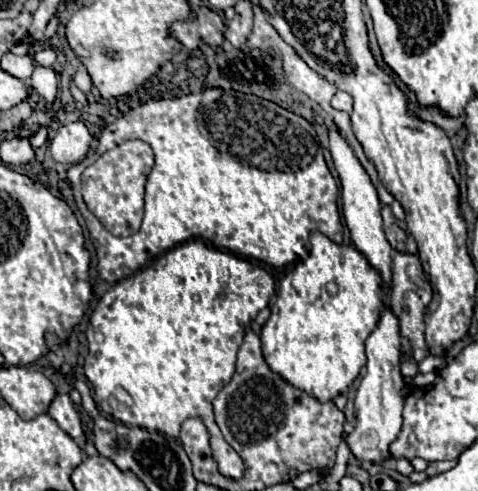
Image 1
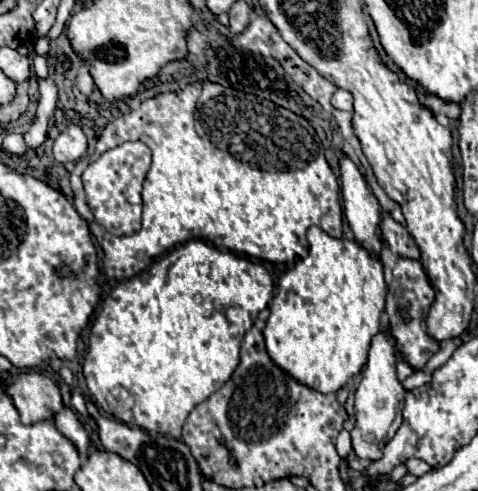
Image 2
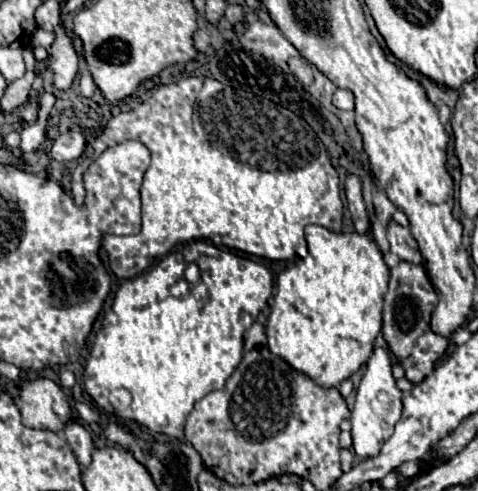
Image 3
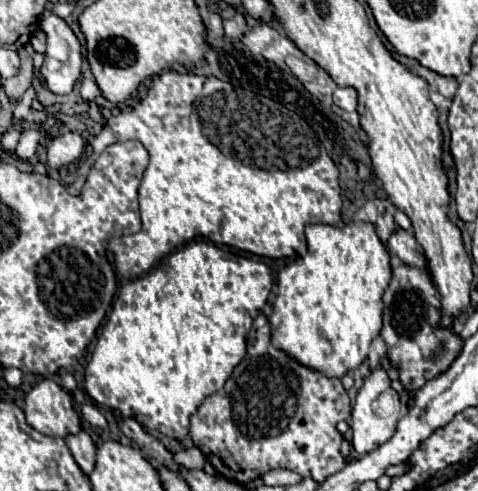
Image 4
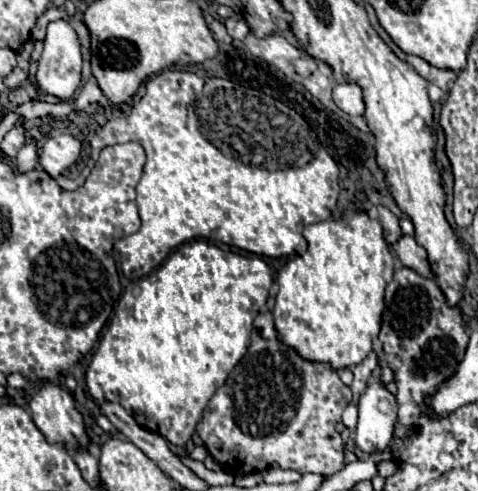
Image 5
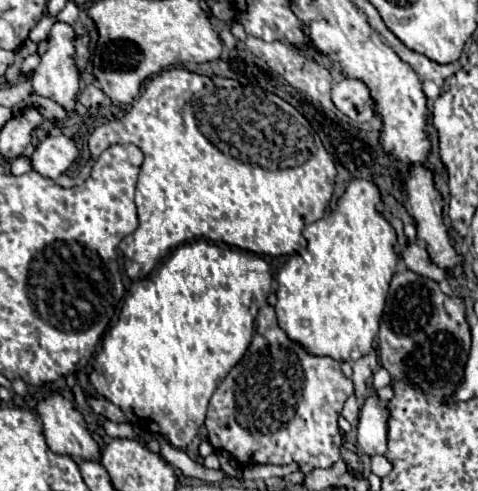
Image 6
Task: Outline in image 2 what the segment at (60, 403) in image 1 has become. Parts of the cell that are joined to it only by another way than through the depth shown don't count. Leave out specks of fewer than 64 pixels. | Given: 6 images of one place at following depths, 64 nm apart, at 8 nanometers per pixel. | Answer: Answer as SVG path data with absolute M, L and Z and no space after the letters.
M64 404L64 408L54 414L54 424L68 440L72 440L72 444L78 448L80 454L84 454L84 456L88 454L88 446L90 446L88 434L82 428L76 412L68 404Z

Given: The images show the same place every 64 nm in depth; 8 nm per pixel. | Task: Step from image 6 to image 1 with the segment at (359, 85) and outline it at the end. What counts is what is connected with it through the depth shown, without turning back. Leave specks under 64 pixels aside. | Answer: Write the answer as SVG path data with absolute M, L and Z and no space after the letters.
M336 92L332 98L332 106L336 110L344 110L344 112L352 112L352 96L346 92Z

